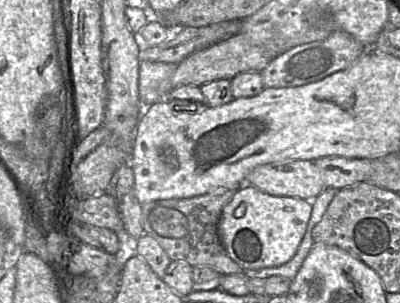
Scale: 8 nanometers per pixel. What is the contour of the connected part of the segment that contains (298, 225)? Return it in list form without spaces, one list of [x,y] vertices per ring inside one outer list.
[[[244,184],[223,208],[218,234],[229,257],[244,269],[282,265],[296,254],[312,213],[312,201],[268,194]]]

